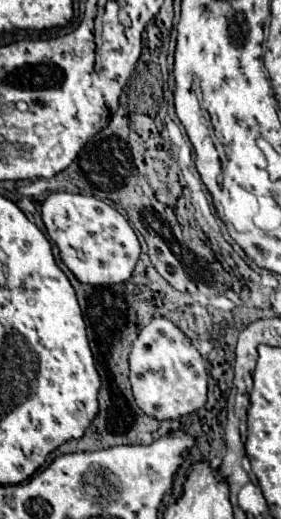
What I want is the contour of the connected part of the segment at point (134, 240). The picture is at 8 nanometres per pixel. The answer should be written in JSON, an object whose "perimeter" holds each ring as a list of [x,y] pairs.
{"perimeter":[[[50,193],[42,203],[42,221],[56,241],[64,265],[78,281],[90,285],[122,283],[130,279],[140,257],[140,243],[130,223],[108,203],[80,193]]]}

